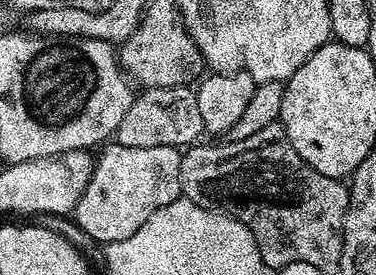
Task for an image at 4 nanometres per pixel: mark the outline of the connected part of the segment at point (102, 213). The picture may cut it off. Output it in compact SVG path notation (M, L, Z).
M116 142L102 147L100 152L93 165L91 182L87 182L87 190L83 190L83 198L77 203L75 217L78 226L104 246L131 238L155 210L163 210L163 206L181 196L182 153L171 146L140 148Z

